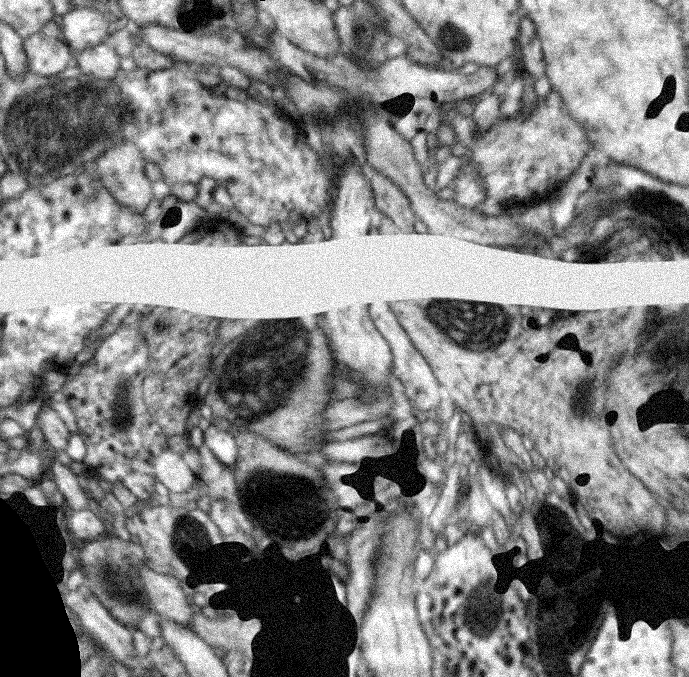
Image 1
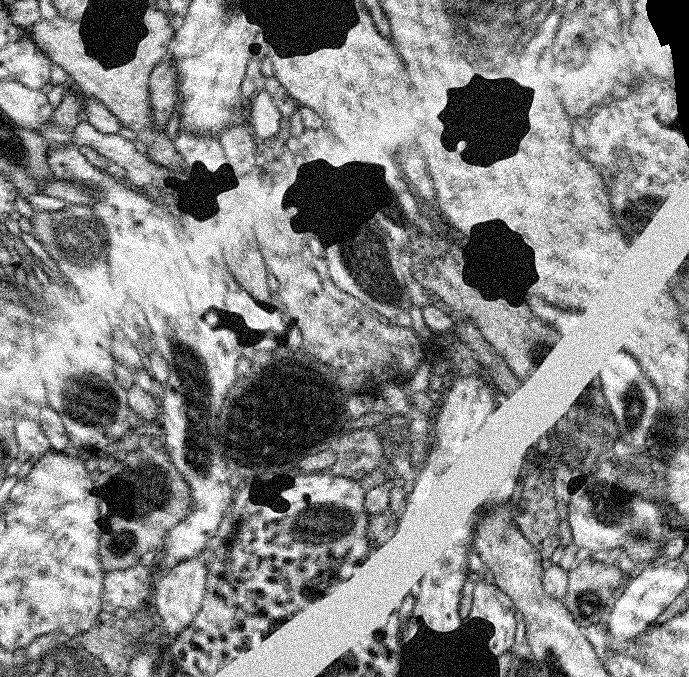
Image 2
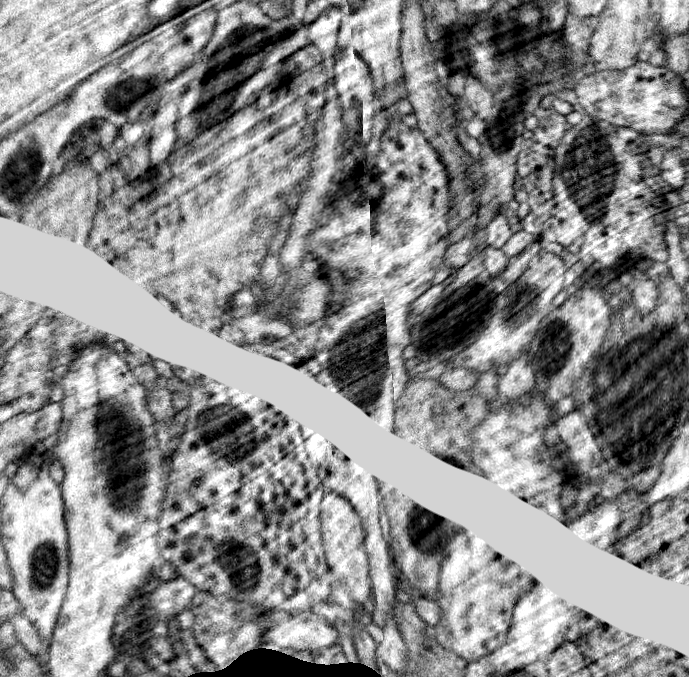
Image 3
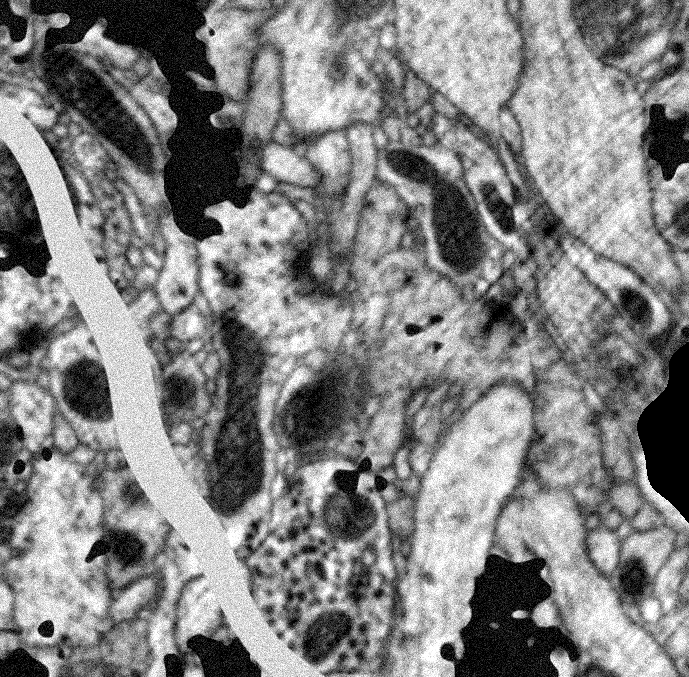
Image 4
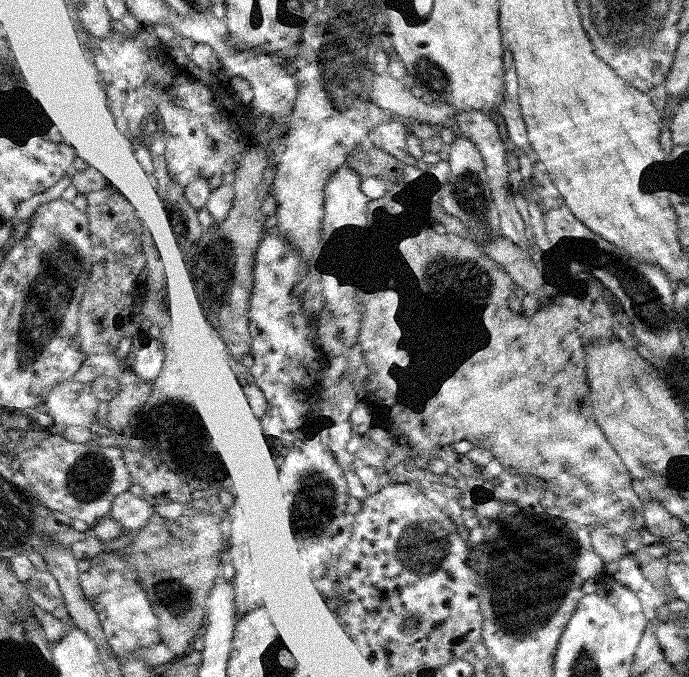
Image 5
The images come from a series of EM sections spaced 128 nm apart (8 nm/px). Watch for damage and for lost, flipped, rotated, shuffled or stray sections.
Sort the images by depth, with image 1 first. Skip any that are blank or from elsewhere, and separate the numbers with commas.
1, 5, 3, 4, 2

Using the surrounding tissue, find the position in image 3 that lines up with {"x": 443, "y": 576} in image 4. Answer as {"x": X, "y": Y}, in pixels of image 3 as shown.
{"x": 103, "y": 468}

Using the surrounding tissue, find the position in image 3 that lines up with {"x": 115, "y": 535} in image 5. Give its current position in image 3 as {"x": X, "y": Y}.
{"x": 519, "y": 422}

